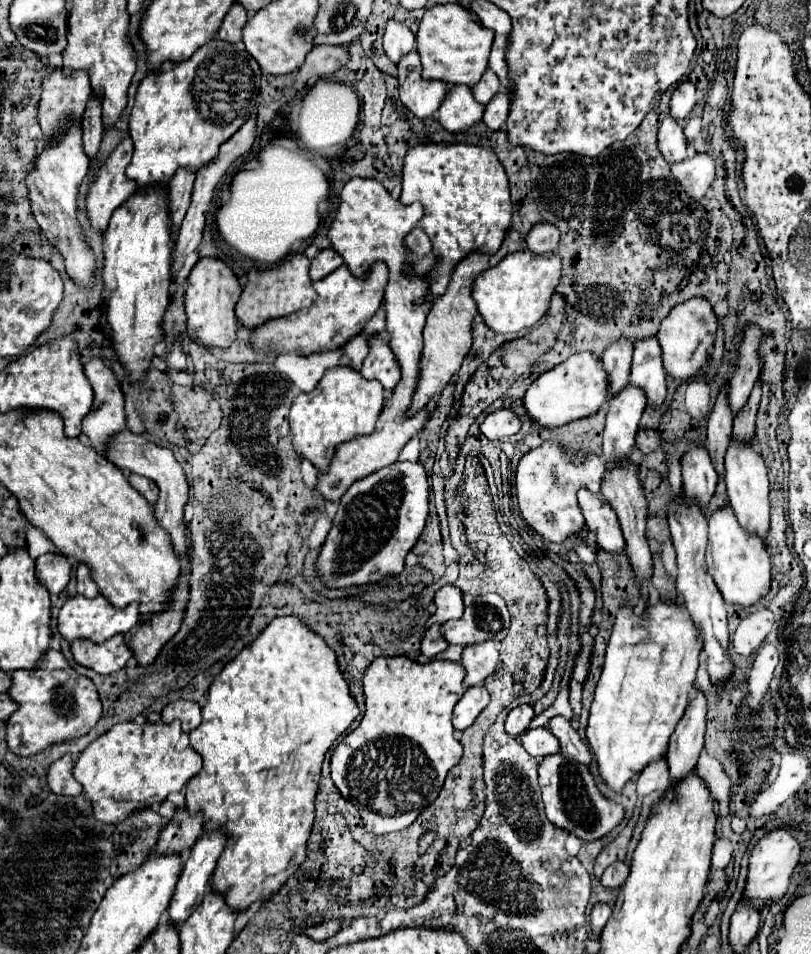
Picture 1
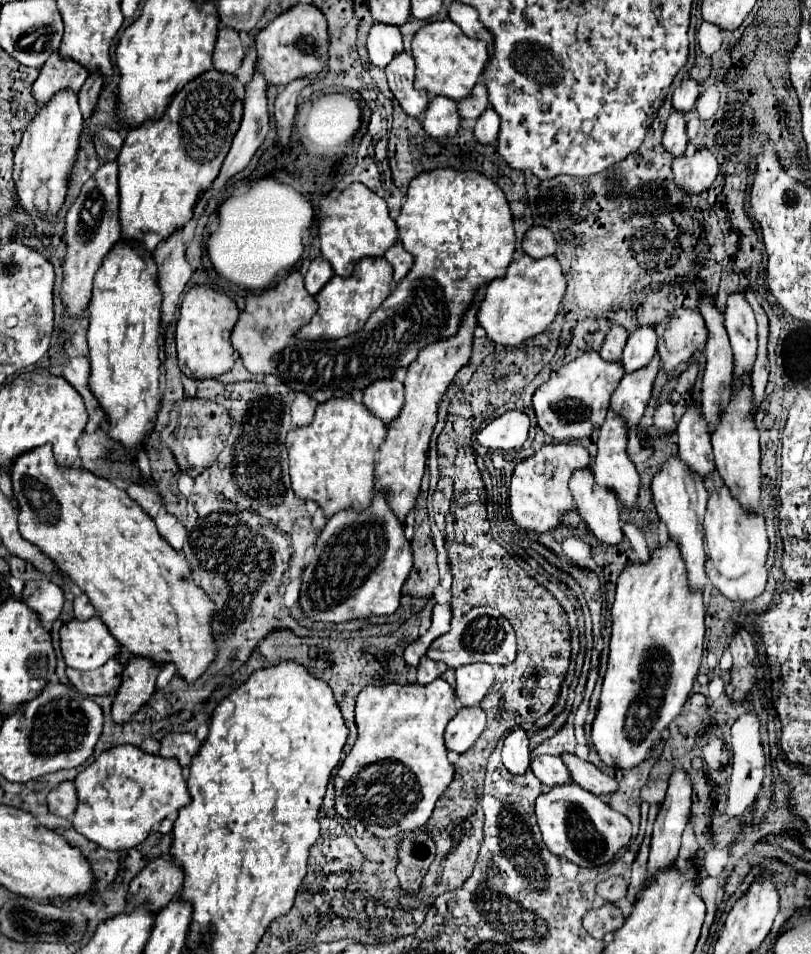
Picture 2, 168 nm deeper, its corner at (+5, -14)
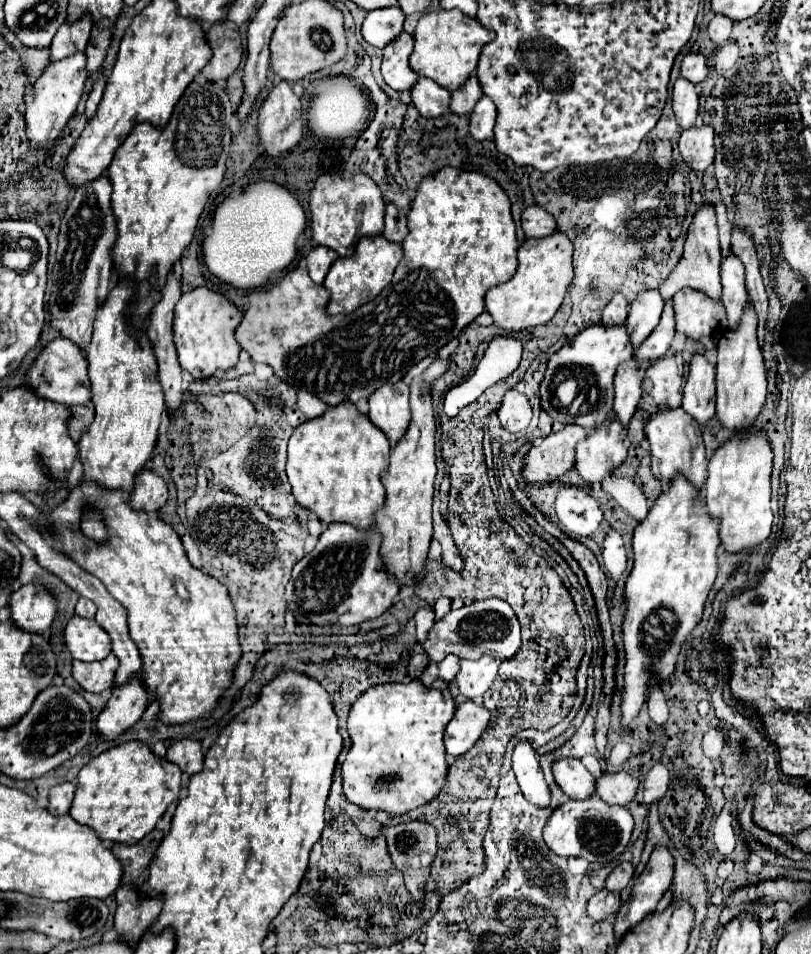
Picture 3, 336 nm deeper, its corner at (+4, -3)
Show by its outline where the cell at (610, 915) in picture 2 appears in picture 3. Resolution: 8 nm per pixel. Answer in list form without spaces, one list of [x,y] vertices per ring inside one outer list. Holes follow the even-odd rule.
[[[606,889],[598,891],[586,905],[586,911],[594,921],[602,921],[608,915],[616,915],[618,909],[620,909],[620,895]]]

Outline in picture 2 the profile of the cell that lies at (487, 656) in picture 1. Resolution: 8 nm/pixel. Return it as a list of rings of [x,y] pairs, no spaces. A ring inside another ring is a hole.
[[[477,662],[471,666],[461,666],[455,670],[455,696],[461,700],[463,706],[477,706],[489,688],[495,682],[493,668],[485,662]]]

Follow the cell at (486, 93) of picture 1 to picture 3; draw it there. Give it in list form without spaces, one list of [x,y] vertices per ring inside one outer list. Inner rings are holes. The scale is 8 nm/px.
[[[472,75],[468,79],[468,83],[464,83],[464,87],[460,87],[460,91],[452,93],[452,103],[450,103],[450,111],[456,115],[470,115],[474,105],[480,101],[482,97],[482,87],[478,83],[478,77]]]

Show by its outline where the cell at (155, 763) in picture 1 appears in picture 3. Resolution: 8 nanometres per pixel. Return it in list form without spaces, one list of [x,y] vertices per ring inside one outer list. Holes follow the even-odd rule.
[[[128,741],[110,747],[98,757],[92,757],[80,769],[76,785],[70,781],[54,785],[48,795],[48,811],[52,815],[66,815],[70,809],[70,817],[76,823],[88,825],[104,841],[138,843],[146,833],[154,829],[166,807],[178,799],[180,777],[182,771],[176,767],[176,763],[154,755],[152,749],[142,741]]]

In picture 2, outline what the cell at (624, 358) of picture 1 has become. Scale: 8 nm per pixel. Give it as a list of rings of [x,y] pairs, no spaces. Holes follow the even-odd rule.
[[[615,324],[611,326],[611,330],[607,332],[605,340],[603,340],[603,346],[599,350],[599,354],[605,358],[605,360],[621,360],[621,354],[623,354],[623,346],[627,342],[627,332],[623,330],[623,326]]]

